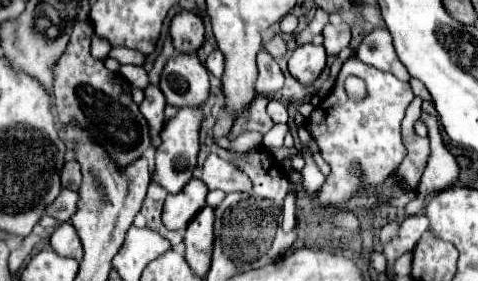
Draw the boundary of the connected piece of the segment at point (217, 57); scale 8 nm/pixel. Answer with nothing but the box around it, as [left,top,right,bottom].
[207,49,225,77]

